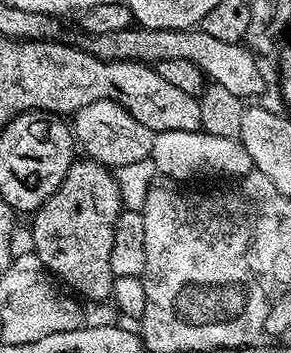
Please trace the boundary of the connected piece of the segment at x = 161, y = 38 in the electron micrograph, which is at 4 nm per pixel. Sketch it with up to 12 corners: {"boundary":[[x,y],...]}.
{"boundary":[[201,29],[78,36],[106,63],[193,61],[242,99],[266,83],[243,43]]}

